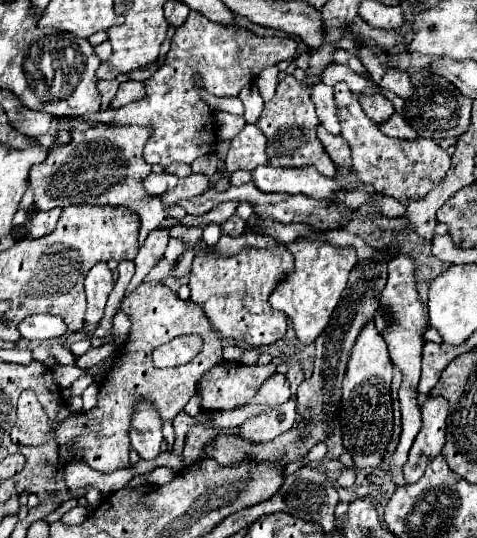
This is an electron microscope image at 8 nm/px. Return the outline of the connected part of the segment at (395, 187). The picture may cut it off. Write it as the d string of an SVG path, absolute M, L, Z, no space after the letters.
M337 83L335 87L335 105L339 109L339 123L343 125L341 135L351 147L353 173L361 183L371 185L383 195L391 195L399 201L413 201L427 195L437 187L451 167L449 153L437 145L433 139L391 139L379 131L379 127L365 117L357 97L351 97L347 85Z

